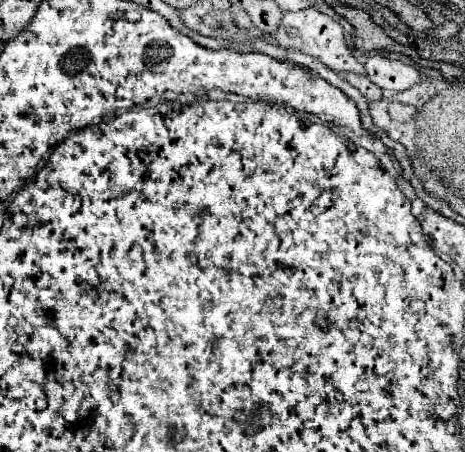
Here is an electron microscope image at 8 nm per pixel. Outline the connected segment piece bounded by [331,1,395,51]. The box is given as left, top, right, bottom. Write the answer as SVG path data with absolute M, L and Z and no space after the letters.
M331 1L331 5L341 17L345 17L355 27L355 47L359 51L373 51L373 49L395 51L395 41L387 37L387 33L379 25L375 25L375 21L367 11L349 7L343 1Z

